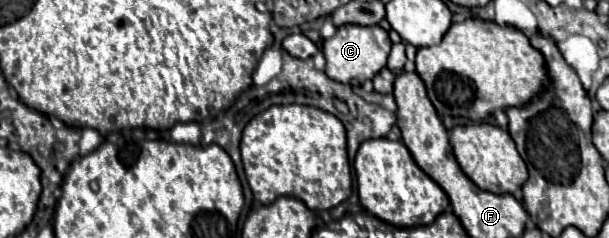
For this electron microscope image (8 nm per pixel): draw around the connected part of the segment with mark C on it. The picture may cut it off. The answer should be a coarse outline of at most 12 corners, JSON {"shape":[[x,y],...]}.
{"shape":[[343,25],[323,41],[325,73],[373,79],[391,39],[379,25]]}

